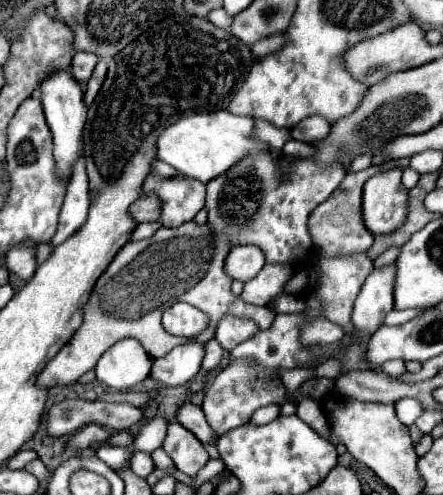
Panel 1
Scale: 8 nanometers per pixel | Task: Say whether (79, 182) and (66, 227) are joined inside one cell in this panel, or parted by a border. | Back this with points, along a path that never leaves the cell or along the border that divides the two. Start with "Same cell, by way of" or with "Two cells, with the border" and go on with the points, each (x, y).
Same cell, by way of (82, 203), (69, 227)

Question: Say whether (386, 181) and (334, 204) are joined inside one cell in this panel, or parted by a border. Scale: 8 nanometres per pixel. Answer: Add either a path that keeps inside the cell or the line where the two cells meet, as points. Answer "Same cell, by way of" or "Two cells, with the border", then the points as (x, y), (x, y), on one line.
Two cells, with the border (364, 222), (361, 205), (362, 188), (366, 180), (369, 180), (374, 174), (378, 174), (378, 172), (383, 172), (393, 167), (402, 167), (403, 169)

